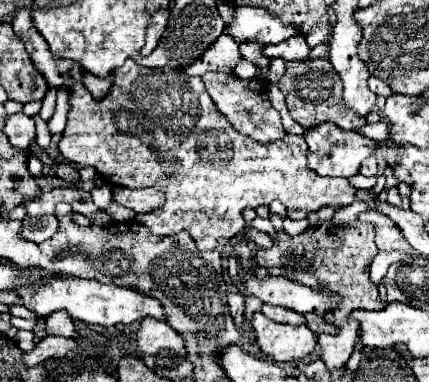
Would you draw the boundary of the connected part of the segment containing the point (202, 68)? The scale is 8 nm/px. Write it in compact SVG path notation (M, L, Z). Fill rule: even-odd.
M222 34L222 38L218 38L218 42L214 42L214 46L210 46L210 50L206 50L206 54L202 54L198 62L194 62L194 66L186 66L184 72L190 76L204 76L210 70L230 74L240 60L242 60L242 54L234 38L230 38L228 34Z

